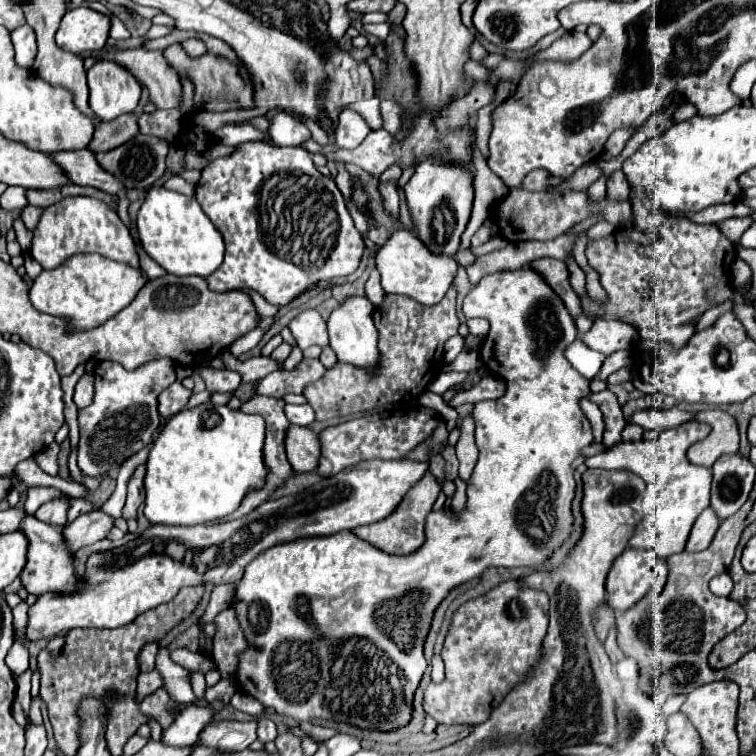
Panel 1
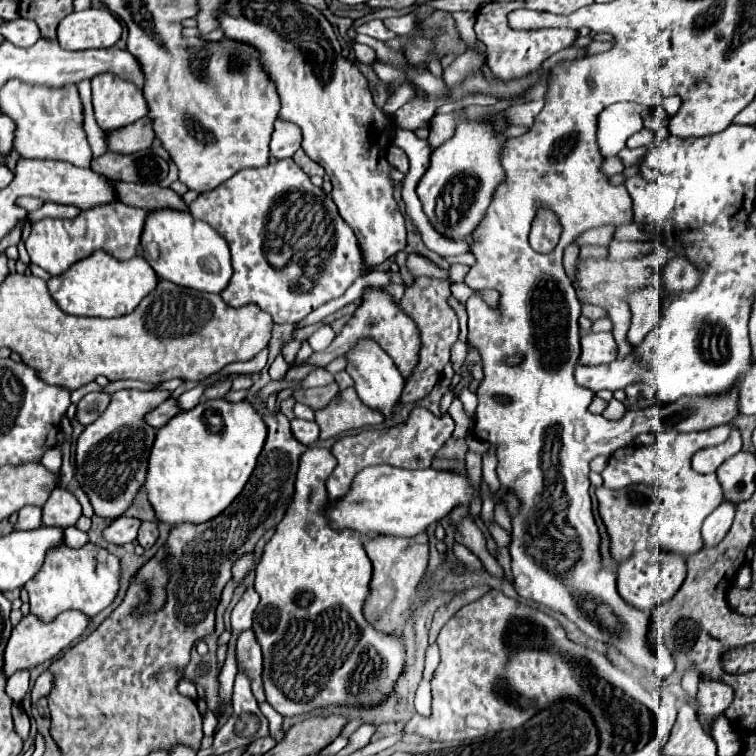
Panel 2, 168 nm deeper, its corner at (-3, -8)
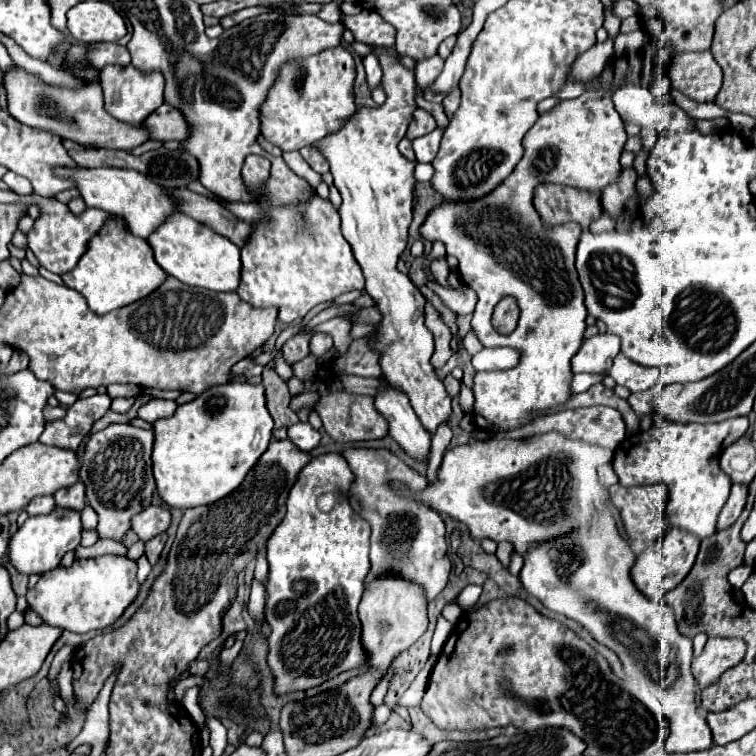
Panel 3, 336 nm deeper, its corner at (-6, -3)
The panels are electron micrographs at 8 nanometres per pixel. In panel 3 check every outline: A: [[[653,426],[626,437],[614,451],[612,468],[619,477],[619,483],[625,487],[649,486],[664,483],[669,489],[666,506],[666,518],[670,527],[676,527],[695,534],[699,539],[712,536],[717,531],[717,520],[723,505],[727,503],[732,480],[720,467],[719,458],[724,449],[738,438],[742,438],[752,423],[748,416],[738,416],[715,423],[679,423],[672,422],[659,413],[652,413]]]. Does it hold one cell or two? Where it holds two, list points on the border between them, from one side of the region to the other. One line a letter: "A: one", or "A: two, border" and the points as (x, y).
A: one

